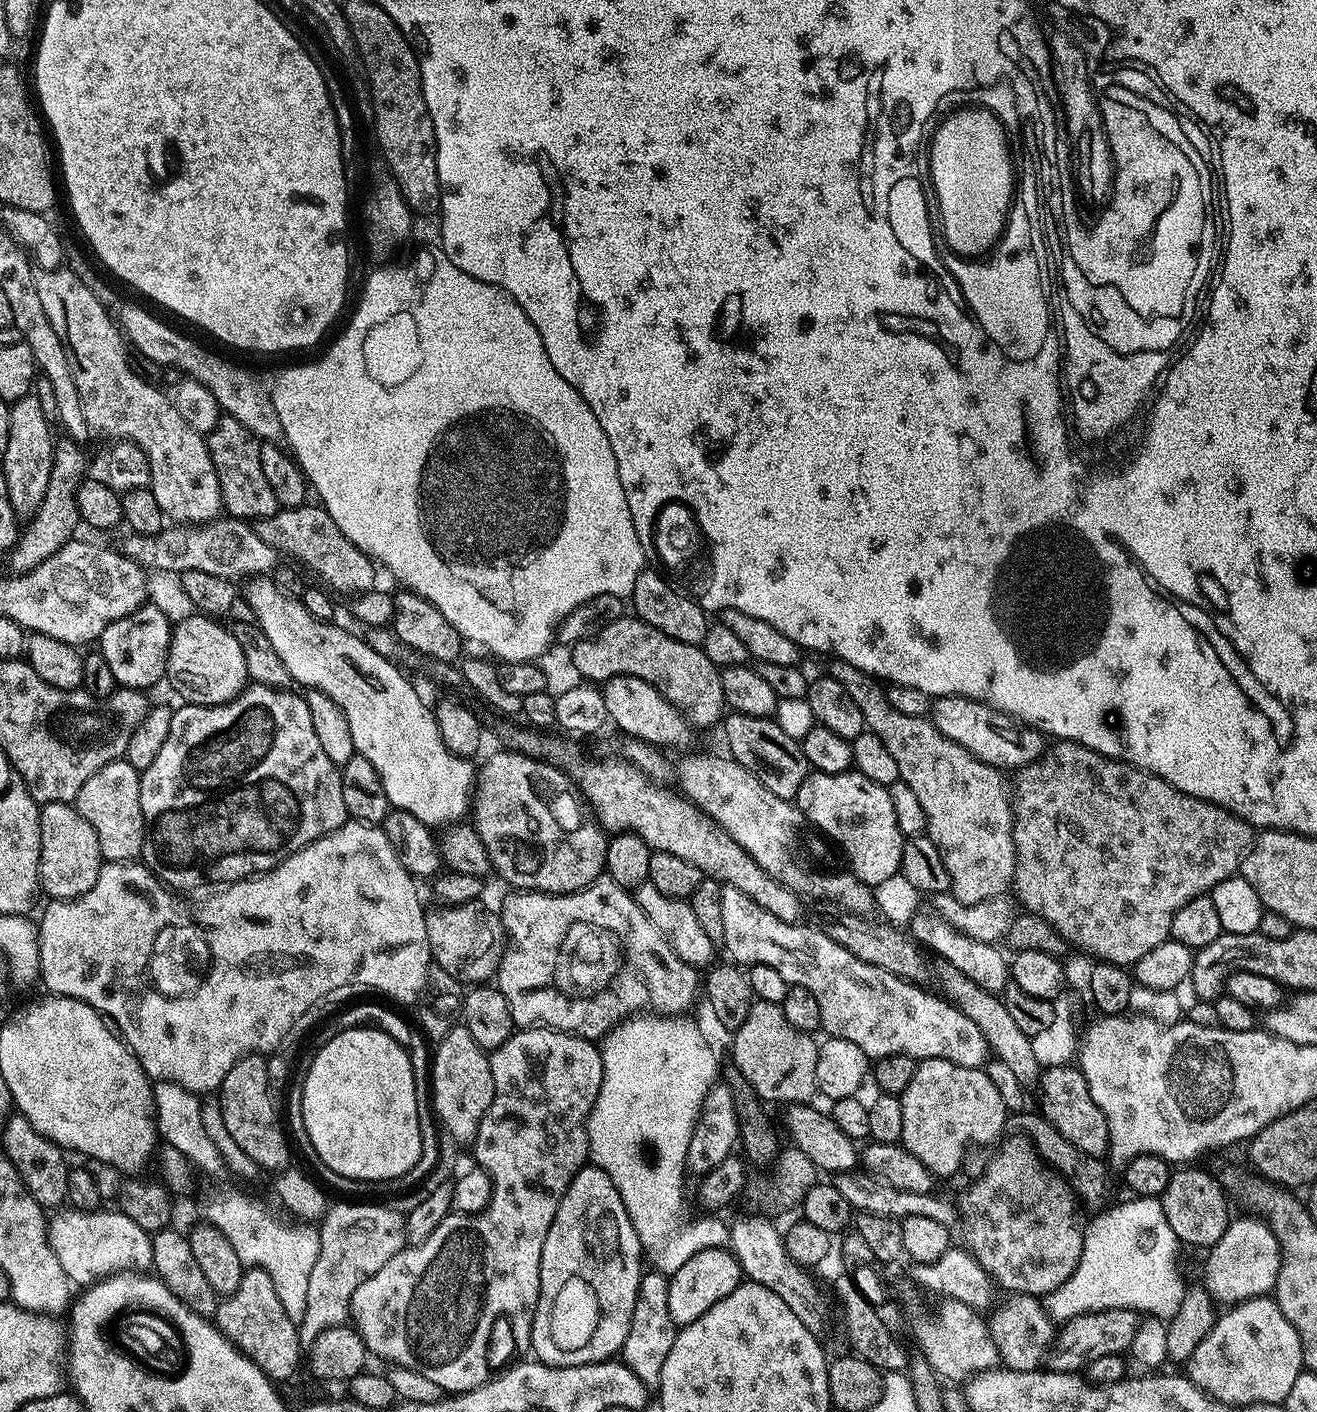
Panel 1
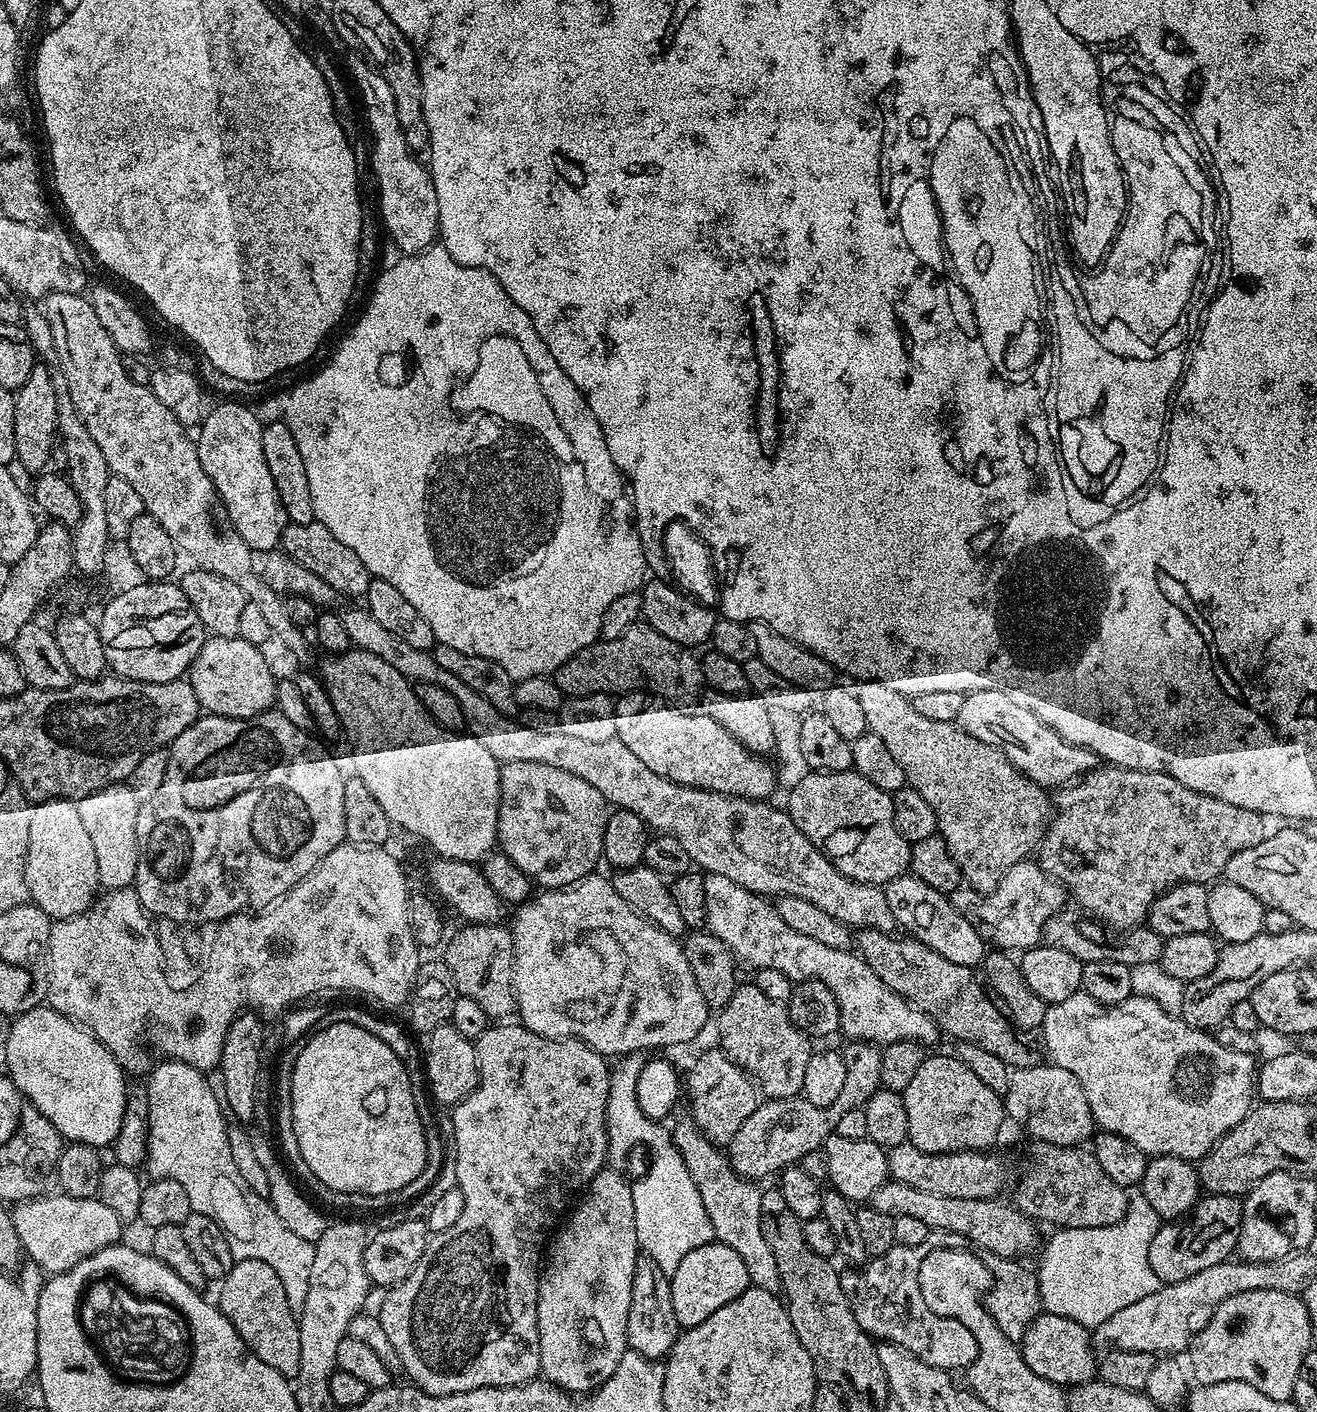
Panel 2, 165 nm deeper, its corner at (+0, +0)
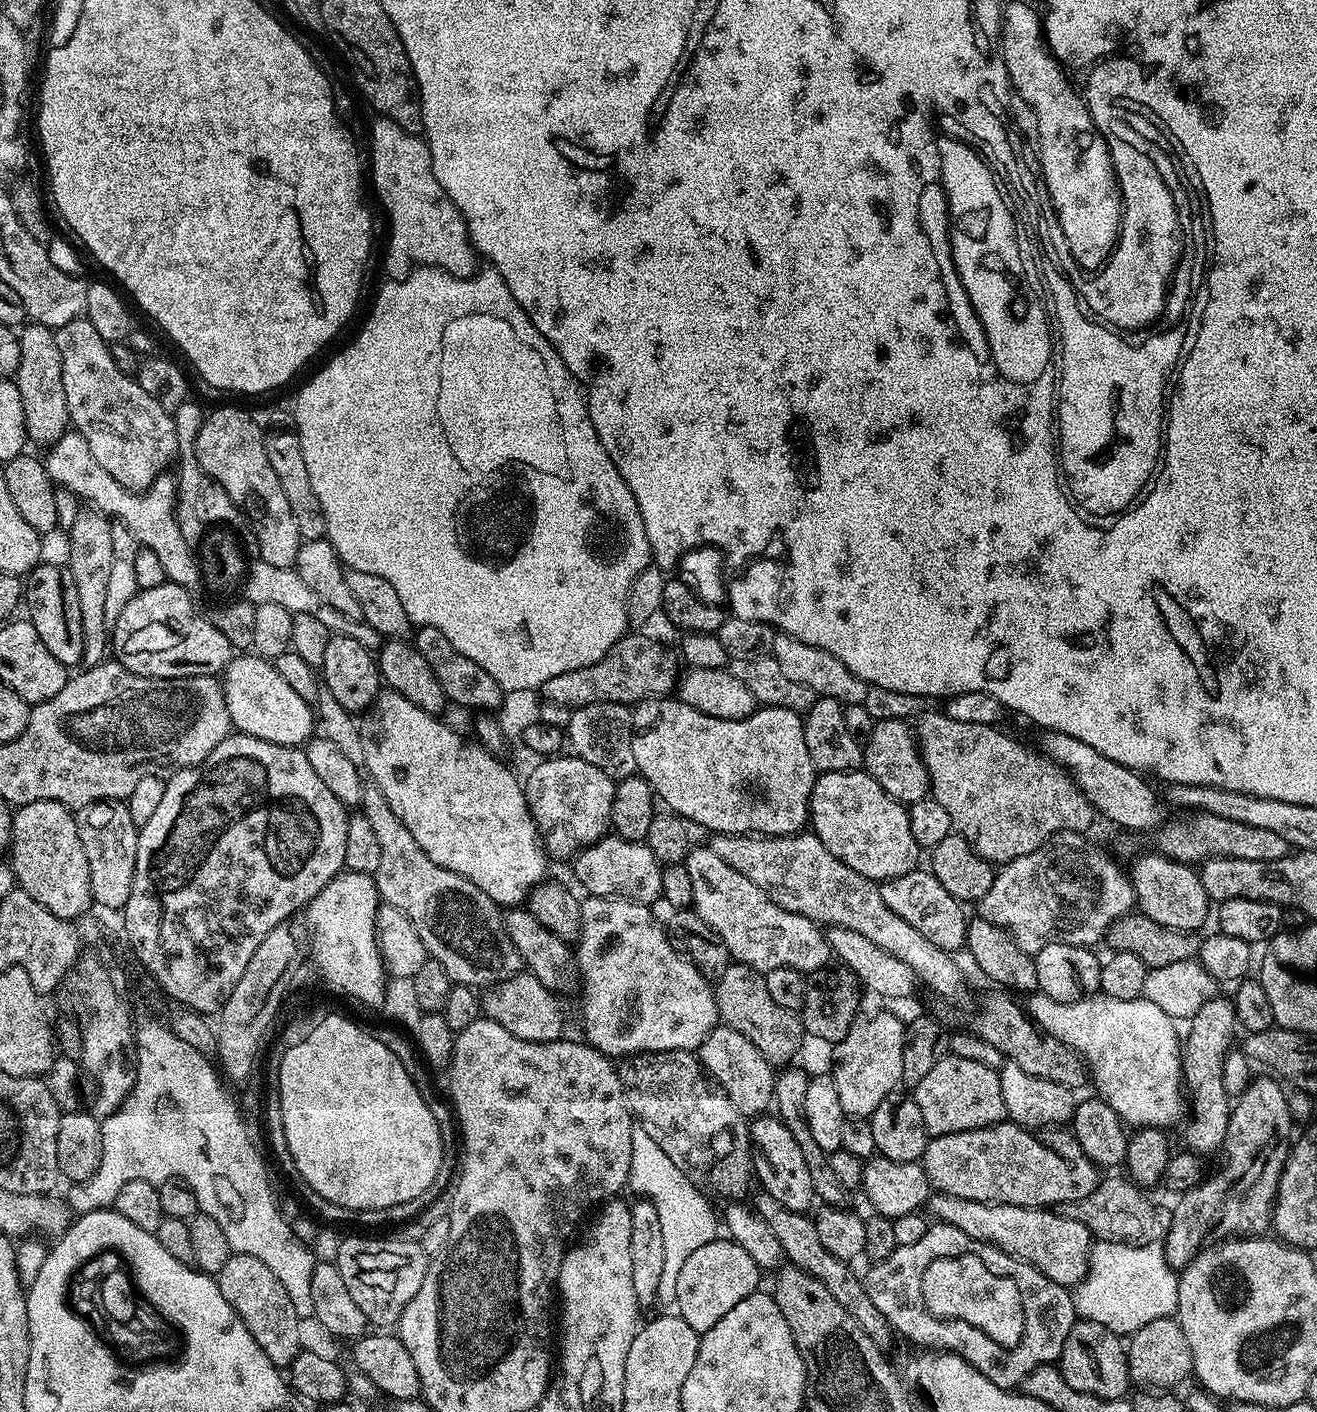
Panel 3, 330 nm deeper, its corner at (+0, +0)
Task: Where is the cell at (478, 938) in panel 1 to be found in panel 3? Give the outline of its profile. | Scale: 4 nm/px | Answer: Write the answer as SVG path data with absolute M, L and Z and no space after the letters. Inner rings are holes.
M521 970L515 976L491 985L483 993L482 1012L487 1019L498 1022L498 1026L506 1026L514 1038L545 1044L565 1035L564 1012L555 995L557 993L553 989L544 986L531 972Z

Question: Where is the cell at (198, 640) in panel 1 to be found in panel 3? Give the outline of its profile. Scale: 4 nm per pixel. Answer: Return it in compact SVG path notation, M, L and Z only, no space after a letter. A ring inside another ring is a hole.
M255 654L233 655L228 667L222 673L224 686L224 698L226 710L230 710L232 727L237 733L254 738L262 738L266 742L275 744L290 744L300 746L313 735L314 732L314 708L313 705L302 702L298 694L278 674L275 663L269 662L262 656Z

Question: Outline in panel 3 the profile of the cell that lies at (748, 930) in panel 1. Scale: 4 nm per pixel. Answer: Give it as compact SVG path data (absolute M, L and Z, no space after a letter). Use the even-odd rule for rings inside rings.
M711 846L693 847L686 863L694 886L692 908L696 916L713 928L722 942L726 942L728 955L735 963L763 973L793 968L807 974L829 967L833 954L821 925L778 906L765 892L758 890L750 878L722 862Z

